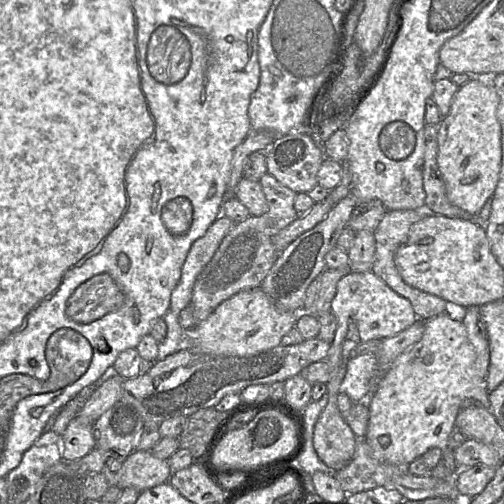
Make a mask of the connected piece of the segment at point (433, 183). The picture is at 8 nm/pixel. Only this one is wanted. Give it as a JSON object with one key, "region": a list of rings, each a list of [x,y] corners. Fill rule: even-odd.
{"region":[[[425,140],[423,163],[423,188],[425,191],[425,210],[433,214],[447,217],[475,219],[459,207],[453,205],[446,194],[446,186],[437,164],[437,140]]]}

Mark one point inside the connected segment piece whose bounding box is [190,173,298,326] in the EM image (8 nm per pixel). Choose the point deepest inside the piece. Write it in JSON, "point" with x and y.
{"point":[245,256]}

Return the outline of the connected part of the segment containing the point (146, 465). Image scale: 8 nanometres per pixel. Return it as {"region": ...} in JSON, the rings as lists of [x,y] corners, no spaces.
{"region":[[[135,450],[123,462],[121,480],[117,487],[143,492],[168,482],[171,475],[168,460],[156,458],[151,451]]]}

